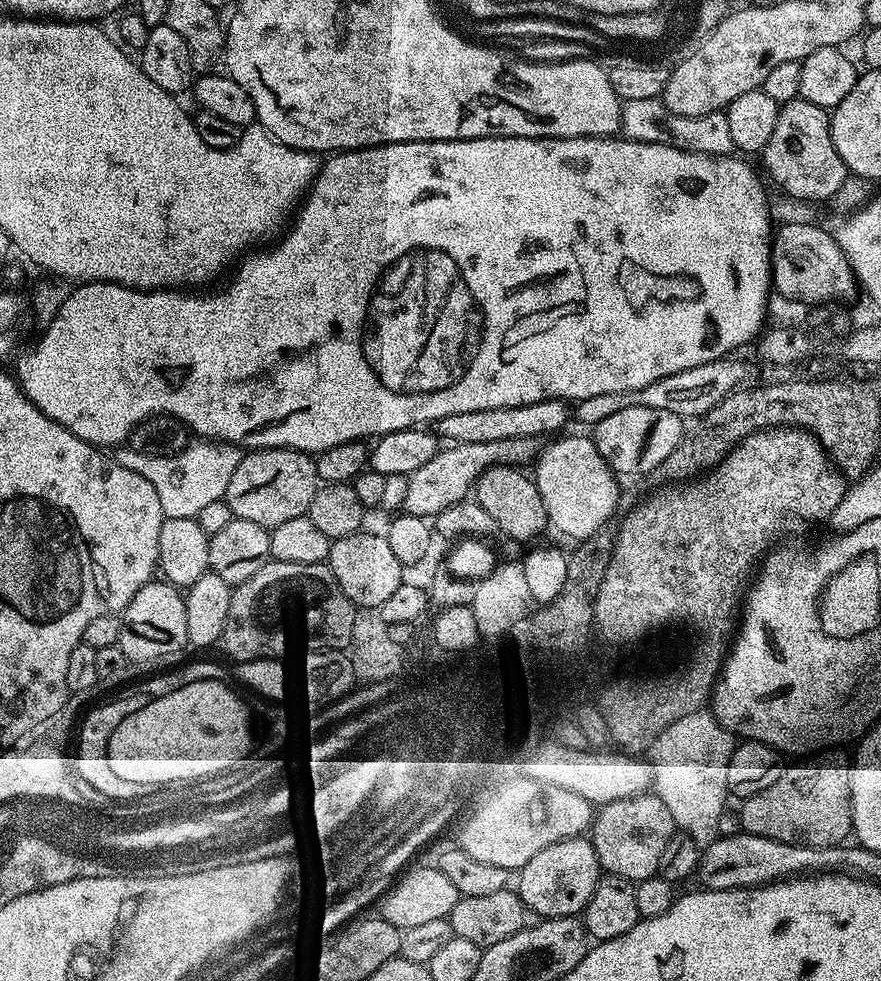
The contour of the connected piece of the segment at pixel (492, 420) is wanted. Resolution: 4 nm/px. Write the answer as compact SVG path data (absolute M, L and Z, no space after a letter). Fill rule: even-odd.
M548 399L531 403L530 406L496 407L494 410L469 410L467 414L450 414L435 421L434 431L441 441L452 444L506 441L516 437L540 438L542 434L563 431L568 416L570 420L570 410L565 401Z

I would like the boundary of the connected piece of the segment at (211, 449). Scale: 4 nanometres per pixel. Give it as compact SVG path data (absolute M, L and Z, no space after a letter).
M203 438L193 439L184 445L181 452L171 454L152 454L129 451L122 463L126 470L142 474L142 478L152 476L150 486L158 493L158 502L168 500L168 514L174 518L194 518L210 502L224 499L226 486L230 486L230 477L238 470L241 449L234 444L213 442Z

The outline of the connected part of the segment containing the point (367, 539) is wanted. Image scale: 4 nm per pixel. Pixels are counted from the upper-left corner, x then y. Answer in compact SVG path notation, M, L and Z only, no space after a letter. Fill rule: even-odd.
M361 530L355 536L343 536L341 540L334 540L326 563L346 598L360 610L379 610L403 582L404 565L398 562L398 558L394 558L388 539L383 535L371 536L367 530Z

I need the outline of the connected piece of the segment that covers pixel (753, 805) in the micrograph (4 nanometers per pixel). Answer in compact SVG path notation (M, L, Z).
M808 758L805 764L789 763L785 767L782 778L776 779L766 790L758 790L758 794L743 797L741 808L738 808L740 827L750 834L758 834L762 838L774 838L774 842L786 842L787 844L797 844L798 846L814 846L815 848L825 848L826 846L838 846L845 843L852 836L852 807L850 806L850 774L851 767L840 760L816 760L820 758Z

